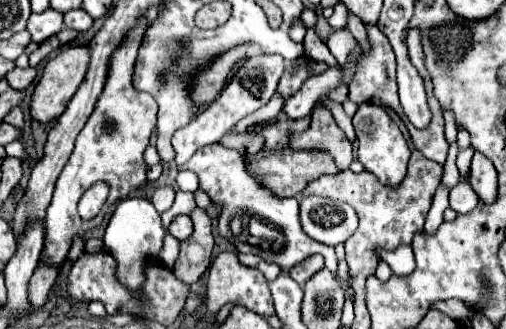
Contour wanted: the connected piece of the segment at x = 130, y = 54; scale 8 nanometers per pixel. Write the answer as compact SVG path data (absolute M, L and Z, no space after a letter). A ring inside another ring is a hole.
M140 18L138 26L128 32L128 36L124 36L124 42L122 46L112 54L112 64L110 64L110 70L108 70L108 84L100 96L100 100L96 102L96 108L92 112L92 116L88 118L88 122L84 124L84 128L80 130L78 138L76 138L76 146L74 146L74 152L68 160L68 164L64 166L58 182L56 182L56 190L54 190L54 196L52 196L52 202L46 210L46 242L44 242L44 250L40 254L40 262L44 264L52 264L52 266L60 266L68 252L70 252L70 246L72 246L72 240L76 236L84 236L88 230L96 228L102 224L102 218L106 214L106 206L112 206L116 202L120 202L122 198L126 198L130 192L134 192L136 188L140 188L144 182L146 182L146 162L144 162L144 150L150 142L150 134L156 126L156 112L158 112L158 106L154 102L152 96L144 94L144 92L138 92L132 88L132 70L134 70L134 62L136 62L136 52L138 52L138 46L140 46L140 40L146 32L146 20ZM98 180L106 180L110 184L110 198L106 200L106 206L104 210L94 218L94 220L82 220L76 212L76 206L78 206L78 200L80 196L86 192L86 188L90 188L94 182Z

